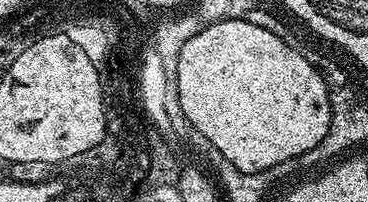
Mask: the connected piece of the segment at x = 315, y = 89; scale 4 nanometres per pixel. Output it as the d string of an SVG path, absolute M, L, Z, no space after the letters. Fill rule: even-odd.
M245 19L214 23L198 32L198 35L194 35L189 42L181 47L181 55L178 57L178 90L182 110L185 112L186 119L196 129L197 134L204 136L226 160L242 173L266 171L267 168L298 157L304 152L318 147L318 143L322 143L326 139L330 129L331 107L328 98L328 85L323 82L320 72L304 58L300 49L292 49L270 31L263 30Z

